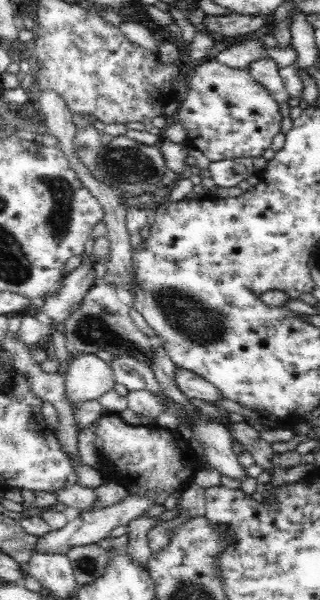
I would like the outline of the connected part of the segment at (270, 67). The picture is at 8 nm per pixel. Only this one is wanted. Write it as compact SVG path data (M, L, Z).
M269 58L255 60L249 64L247 70L251 77L259 82L268 91L268 94L271 94L277 104L283 104L290 99L279 73L280 66L273 60Z

